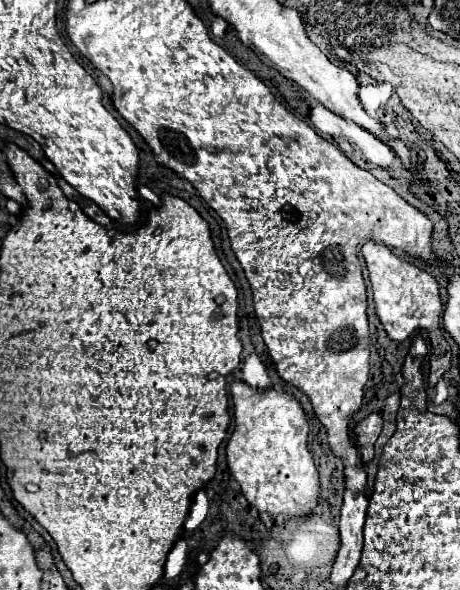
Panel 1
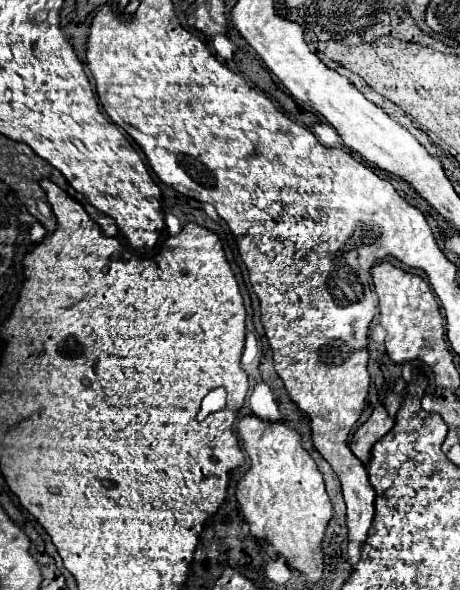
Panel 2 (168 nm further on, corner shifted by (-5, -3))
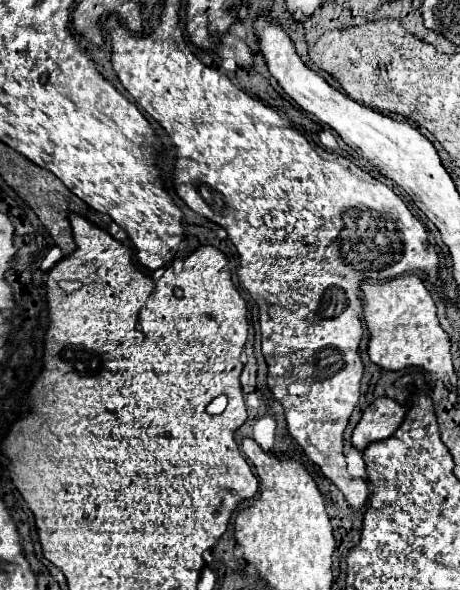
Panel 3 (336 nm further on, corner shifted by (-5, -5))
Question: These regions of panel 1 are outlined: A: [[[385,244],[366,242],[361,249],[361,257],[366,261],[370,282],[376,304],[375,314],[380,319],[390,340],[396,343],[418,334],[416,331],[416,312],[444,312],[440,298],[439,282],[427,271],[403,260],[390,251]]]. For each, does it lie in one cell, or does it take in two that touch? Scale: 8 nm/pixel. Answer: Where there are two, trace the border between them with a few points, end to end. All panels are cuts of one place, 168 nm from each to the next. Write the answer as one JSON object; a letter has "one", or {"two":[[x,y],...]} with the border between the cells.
{"A":"one"}

